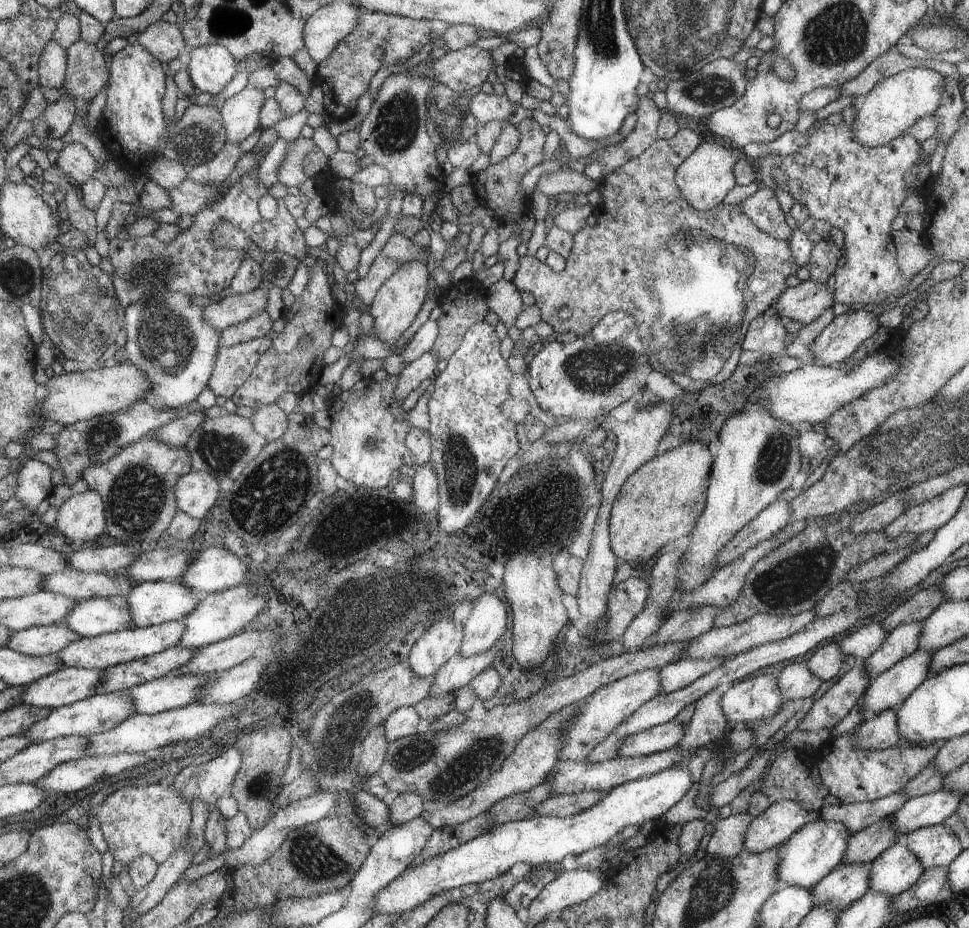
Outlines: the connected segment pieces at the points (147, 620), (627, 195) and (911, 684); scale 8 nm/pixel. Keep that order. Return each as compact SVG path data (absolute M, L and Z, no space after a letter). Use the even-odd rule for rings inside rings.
M166 581L139 583L126 596L132 627L146 628L169 621L184 621L199 600L184 584Z
M694 128L679 129L679 131L668 140L656 139L650 148L647 148L640 156L630 159L624 166L617 168L608 175L604 175L601 180L603 186L600 192L603 199L600 206L595 207L593 214L597 217L595 227L586 225L576 235L573 236L572 253L566 258L566 268L562 272L554 272L544 262L537 260L535 256L520 257L520 268L516 272L516 276L511 282L518 288L520 293L528 292L535 299L535 306L540 310L541 318L548 323L556 333L574 332L577 337L583 337L590 334L594 325L602 320L608 313L626 311L629 312L638 322L638 326L642 328L642 334L648 340L650 346L650 354L654 356L662 356L662 368L666 368L664 373L668 372L684 372L690 374L692 372L702 372L704 374L717 374L724 364L724 360L730 354L738 354L740 352L740 342L748 330L748 325L760 316L770 306L773 306L782 293L788 288L786 280L788 276L796 275L799 266L795 263L793 252L790 248L790 242L777 239L771 234L764 232L758 228L757 224L738 206L726 205L721 203L717 207L707 211L699 211L697 207L692 206L681 193L676 181L677 166L680 166L693 152L701 145L699 132L692 132ZM568 306L572 312L570 318L562 320L558 313L560 308Z
M918 648L874 679L862 698L862 708L868 716L875 716L882 710L898 711L902 702L930 676L933 654Z

